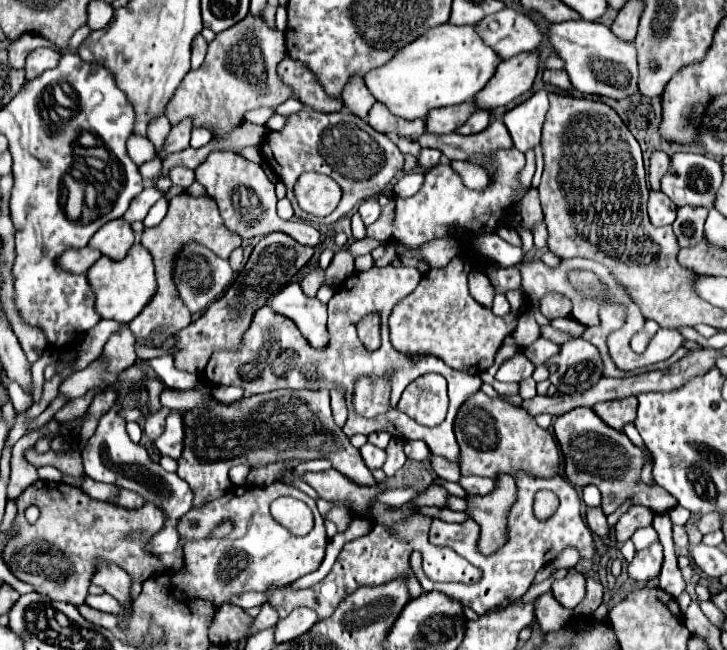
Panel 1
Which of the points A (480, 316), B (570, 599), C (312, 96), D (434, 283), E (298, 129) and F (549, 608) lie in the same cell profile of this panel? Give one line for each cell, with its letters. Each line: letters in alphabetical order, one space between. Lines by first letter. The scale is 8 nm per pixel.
A D
B
C
E
F

